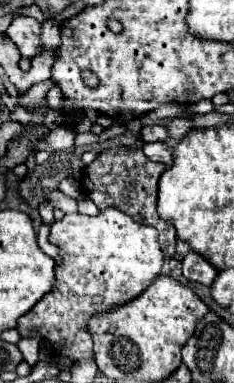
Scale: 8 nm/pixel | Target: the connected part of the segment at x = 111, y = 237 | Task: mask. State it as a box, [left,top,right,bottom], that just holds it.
[16,208,164,362]

